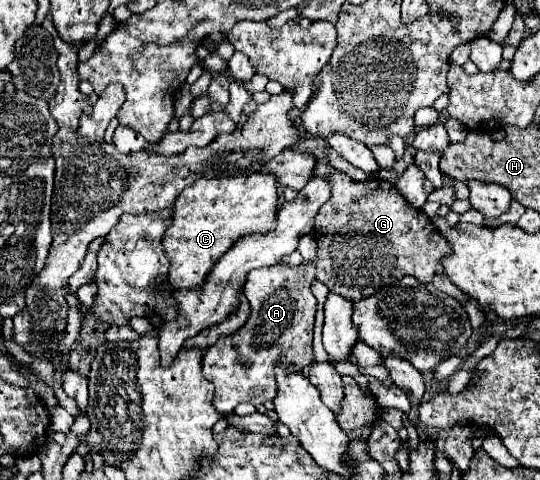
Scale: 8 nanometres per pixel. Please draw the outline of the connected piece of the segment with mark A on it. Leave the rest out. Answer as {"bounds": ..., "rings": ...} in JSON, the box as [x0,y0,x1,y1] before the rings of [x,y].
{"bounds":[203,263,317,415],"rings":[[[301,263],[297,267],[289,267],[289,265],[261,267],[247,275],[247,281],[243,285],[243,293],[251,303],[251,315],[247,323],[235,333],[223,339],[217,339],[217,343],[205,349],[205,355],[203,355],[203,375],[215,385],[213,407],[221,415],[231,415],[239,403],[263,405],[265,401],[271,401],[277,395],[275,365],[279,359],[289,363],[295,371],[301,371],[303,367],[313,363],[313,323],[315,323],[315,311],[317,311],[317,301],[311,293],[313,279],[315,279],[313,263]]]}

